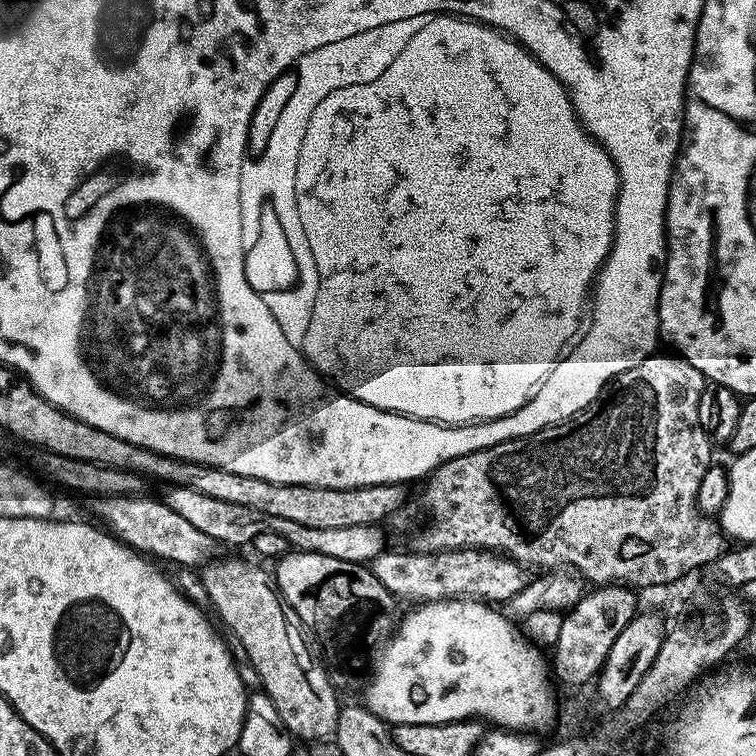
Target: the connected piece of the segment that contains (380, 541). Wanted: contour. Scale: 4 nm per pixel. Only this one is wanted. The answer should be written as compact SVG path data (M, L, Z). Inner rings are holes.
M168 486L163 489L162 499L174 514L186 518L190 526L202 530L202 534L210 534L217 545L244 544L251 545L258 534L278 534L286 538L289 549L297 552L313 552L326 554L330 558L342 558L342 562L354 562L367 565L380 552L385 551L384 536L377 525L342 526L335 530L322 530L318 526L301 526L298 522L289 522L287 518L274 518L270 514L262 514L262 510L254 510L254 506L238 506L235 502L222 502L219 498L209 498L207 494L198 494L198 490L190 490L186 486Z

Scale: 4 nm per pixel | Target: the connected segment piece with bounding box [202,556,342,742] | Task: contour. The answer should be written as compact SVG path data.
M213 558L203 565L207 603L220 615L219 623L236 635L235 643L250 658L259 687L272 699L293 737L320 742L336 735L342 701L321 657L308 649L309 637L298 614L276 591L273 573L248 560Z

